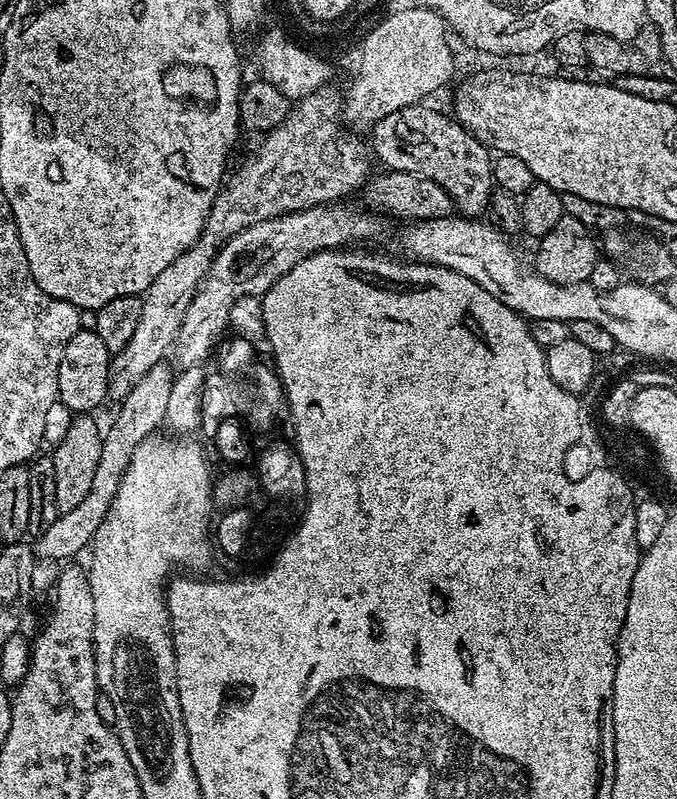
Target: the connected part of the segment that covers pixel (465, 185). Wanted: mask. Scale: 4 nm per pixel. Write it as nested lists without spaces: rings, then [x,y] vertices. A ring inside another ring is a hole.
[[[419,103],[394,110],[370,129],[370,136],[376,139],[377,158],[385,169],[421,173],[436,182],[446,190],[459,215],[483,217],[494,193],[493,153],[451,115],[443,116],[436,108],[424,107],[428,106]]]

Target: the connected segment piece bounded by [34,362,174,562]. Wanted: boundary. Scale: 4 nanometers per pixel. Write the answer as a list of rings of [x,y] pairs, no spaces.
[[[164,362],[154,365],[150,370],[150,374],[146,374],[146,378],[142,378],[142,382],[138,382],[138,386],[134,386],[134,390],[130,390],[130,394],[126,394],[126,398],[119,401],[117,408],[120,409],[117,410],[116,417],[112,420],[112,425],[109,428],[105,427],[102,432],[104,438],[102,442],[102,458],[98,458],[98,470],[94,470],[94,486],[90,490],[90,494],[86,494],[86,498],[82,498],[82,503],[79,506],[74,506],[74,510],[59,513],[56,520],[50,522],[50,530],[46,530],[41,536],[35,537],[34,552],[39,559],[41,556],[44,560],[64,560],[60,562],[68,562],[76,558],[76,555],[83,548],[85,551],[91,545],[93,538],[96,536],[98,526],[104,521],[110,502],[114,498],[114,494],[128,469],[134,450],[141,448],[147,441],[144,439],[147,438],[148,434],[165,423],[164,415],[166,414],[166,406],[169,405],[170,390],[174,377],[173,370],[168,369],[166,365],[167,363]]]

